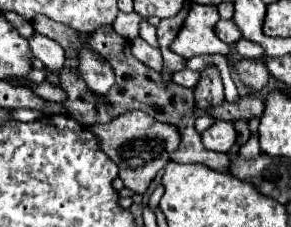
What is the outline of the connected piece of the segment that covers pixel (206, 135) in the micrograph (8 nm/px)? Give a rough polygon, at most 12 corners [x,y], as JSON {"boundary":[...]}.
{"boundary":[[215,121],[203,131],[203,145],[229,151],[235,141],[233,121]]}

